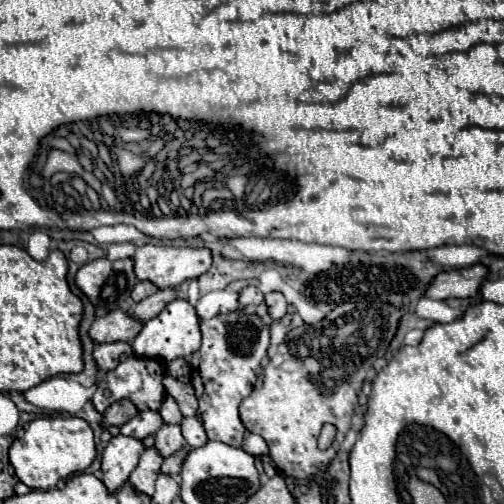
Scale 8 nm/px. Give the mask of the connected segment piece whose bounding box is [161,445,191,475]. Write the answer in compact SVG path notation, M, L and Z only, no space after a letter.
M185 445L183 449L179 449L177 453L169 455L165 461L163 461L163 467L161 467L161 473L171 473L171 475L177 475L181 471L181 465L183 465L183 459L187 457L187 453L191 451L189 445Z

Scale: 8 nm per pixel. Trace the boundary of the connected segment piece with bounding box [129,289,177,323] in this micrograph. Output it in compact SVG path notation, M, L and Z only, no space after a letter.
M159 289L159 291L153 293L151 297L135 303L135 305L129 309L129 313L131 313L133 317L137 317L139 321L145 323L145 321L157 317L157 315L165 309L165 305L171 303L175 297L177 297L177 295L175 295L175 289Z

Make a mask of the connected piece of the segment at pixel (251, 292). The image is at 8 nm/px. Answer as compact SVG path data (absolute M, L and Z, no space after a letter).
M247 285L247 287L241 291L241 295L239 295L239 301L241 301L245 307L253 307L253 305L259 305L259 303L263 303L263 293L261 293L257 287L253 287L253 285Z

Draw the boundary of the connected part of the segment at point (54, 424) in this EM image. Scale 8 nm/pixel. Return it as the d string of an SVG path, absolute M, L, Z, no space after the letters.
M39 417L29 423L25 435L15 439L9 461L21 483L31 489L53 489L61 479L85 471L97 457L93 429L79 417Z

